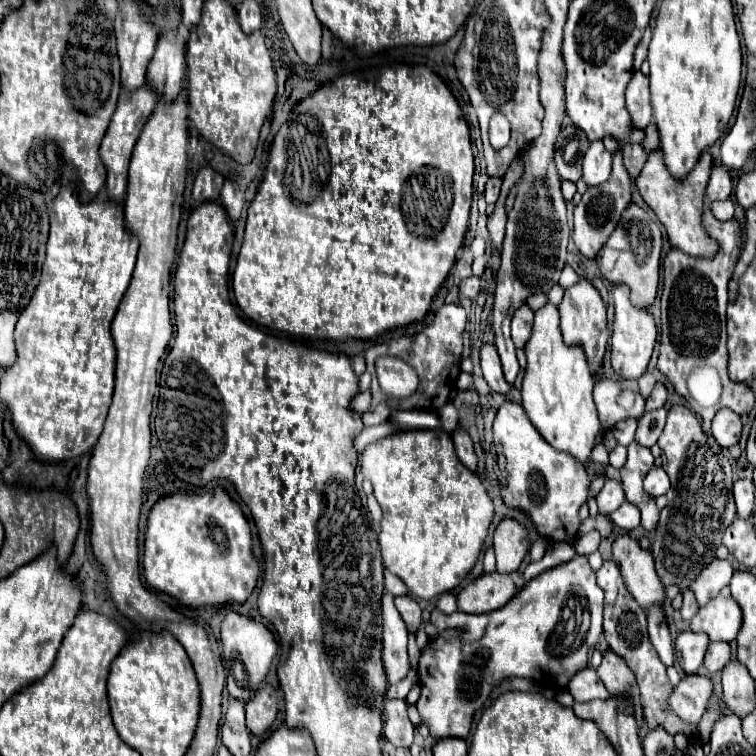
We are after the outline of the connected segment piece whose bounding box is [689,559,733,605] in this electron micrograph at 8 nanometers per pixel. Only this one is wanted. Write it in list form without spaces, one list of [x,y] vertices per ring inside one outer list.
[[[715,559],[715,561],[711,561],[711,565],[707,565],[707,569],[703,569],[703,573],[699,573],[699,577],[695,577],[695,581],[689,585],[689,589],[695,593],[697,603],[705,605],[709,601],[709,597],[719,595],[721,587],[729,585],[731,575],[733,575],[733,569],[731,569],[729,561]]]

